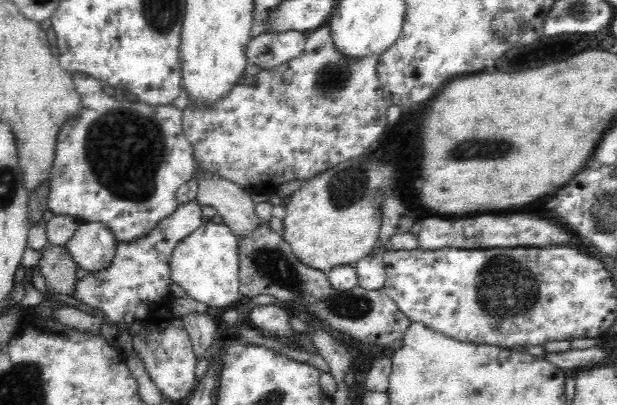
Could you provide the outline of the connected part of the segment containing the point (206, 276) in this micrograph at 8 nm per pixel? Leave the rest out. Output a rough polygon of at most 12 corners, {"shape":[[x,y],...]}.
{"shape":[[204,220],[174,246],[171,280],[208,307],[241,294],[238,240]]}

